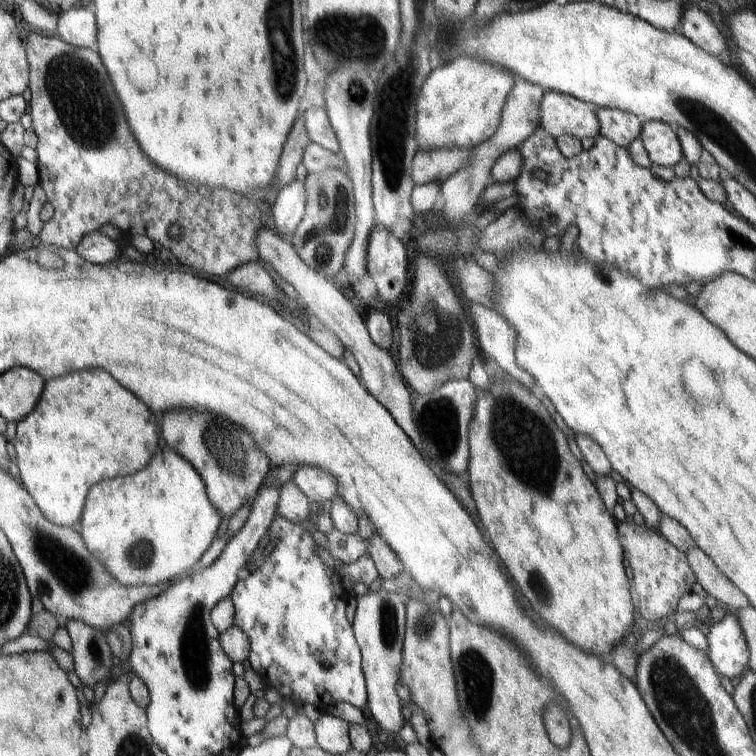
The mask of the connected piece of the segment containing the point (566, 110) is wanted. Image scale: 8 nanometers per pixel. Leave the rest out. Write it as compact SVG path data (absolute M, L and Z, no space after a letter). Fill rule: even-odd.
M551 91L542 98L540 106L540 128L548 132L555 140L558 136L569 135L580 141L586 138L596 138L600 133L598 116L592 104L583 102L575 97Z

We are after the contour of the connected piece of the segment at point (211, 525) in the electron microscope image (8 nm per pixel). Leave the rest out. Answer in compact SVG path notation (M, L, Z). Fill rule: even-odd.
M166 445L165 448L157 448L156 453L151 457L151 462L142 471L130 474L130 476L118 476L118 478L115 477L96 484L88 492L80 522L82 523L81 536L85 540L86 547L112 574L112 577L118 580L119 584L123 586L155 586L174 582L176 579L196 570L199 560L215 540L222 519L221 513L218 512L217 508L209 500L204 482L198 475L198 472L192 467L192 464Z

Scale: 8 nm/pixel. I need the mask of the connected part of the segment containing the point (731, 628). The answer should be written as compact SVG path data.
M736 612L710 628L707 642L707 658L716 672L731 680L749 667L749 649Z

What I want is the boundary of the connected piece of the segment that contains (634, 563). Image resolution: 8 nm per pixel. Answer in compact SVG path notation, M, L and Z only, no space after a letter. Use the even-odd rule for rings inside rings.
M620 522L617 532L625 558L632 569L638 594L637 608L646 620L662 623L668 616L677 612L680 598L691 594L693 585L697 583L687 557L646 524L638 526L632 522Z

